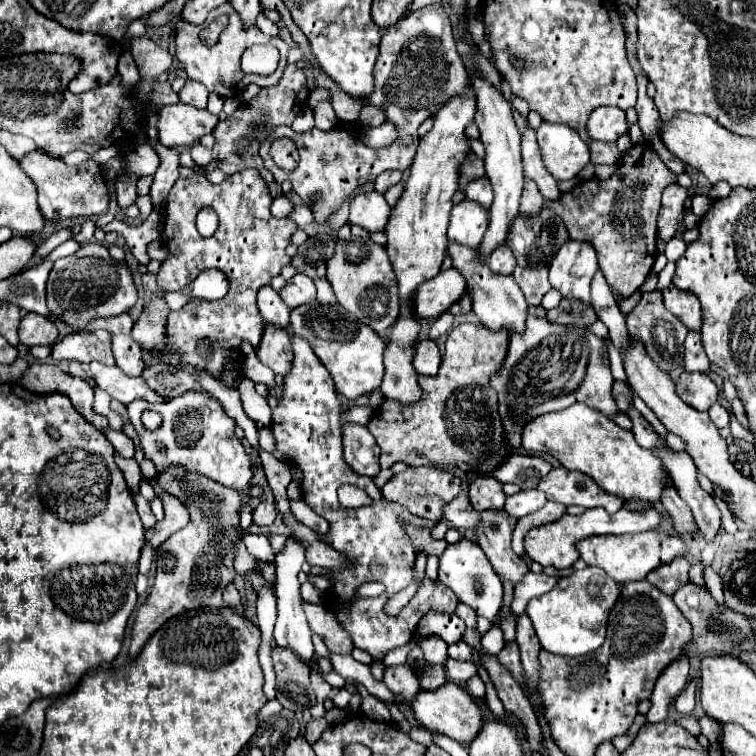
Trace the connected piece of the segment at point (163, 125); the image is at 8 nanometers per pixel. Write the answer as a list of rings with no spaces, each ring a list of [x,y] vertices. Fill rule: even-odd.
[[[175,103],[167,105],[159,113],[159,141],[165,147],[183,147],[191,145],[203,135],[211,133],[217,125],[217,117],[207,109],[197,109],[191,105]]]

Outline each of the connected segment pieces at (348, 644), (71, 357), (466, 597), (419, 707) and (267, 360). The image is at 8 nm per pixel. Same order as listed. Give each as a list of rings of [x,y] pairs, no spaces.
[[[303,601],[303,611],[307,615],[309,627],[313,633],[317,633],[329,651],[333,653],[351,653],[353,649],[353,641],[349,637],[349,633],[335,621],[333,611],[327,605],[313,605]]]
[[[75,331],[65,335],[57,345],[53,345],[53,359],[91,363],[99,361],[103,365],[115,365],[111,353],[111,333],[107,331]]]
[[[461,539],[455,545],[449,545],[445,553],[439,557],[439,581],[445,583],[461,603],[469,605],[477,615],[487,617],[493,621],[493,617],[499,613],[503,603],[503,585],[499,575],[493,571],[491,563],[487,563],[487,557],[483,555],[481,547],[475,541]]]
[[[447,681],[443,687],[435,689],[435,691],[421,691],[415,697],[415,701],[411,701],[411,705],[413,705],[417,721],[423,727],[427,727],[429,731],[433,731],[437,735],[445,735],[457,743],[463,743],[463,745],[469,745],[471,739],[475,739],[475,735],[479,735],[481,725],[483,725],[483,711],[477,705],[477,701],[453,681]]]
[[[267,323],[261,345],[257,347],[257,357],[261,359],[261,363],[271,367],[275,375],[287,375],[293,363],[291,335],[287,333],[287,329]]]

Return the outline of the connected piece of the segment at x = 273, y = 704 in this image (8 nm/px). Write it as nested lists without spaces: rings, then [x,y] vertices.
[[[273,699],[273,701],[267,701],[265,703],[265,707],[257,713],[257,719],[259,719],[259,723],[263,723],[267,717],[271,717],[271,715],[275,715],[275,713],[279,713],[283,707],[279,705],[279,701],[277,699]]]

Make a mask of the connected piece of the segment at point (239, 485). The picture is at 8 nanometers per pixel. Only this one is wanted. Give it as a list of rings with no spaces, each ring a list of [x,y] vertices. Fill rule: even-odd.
[[[191,389],[167,403],[147,403],[147,401],[133,401],[127,405],[131,423],[135,431],[141,437],[141,447],[145,451],[145,457],[151,459],[157,467],[157,471],[167,469],[167,465],[183,465],[189,473],[201,473],[209,479],[233,487],[237,491],[247,491],[251,487],[251,459],[245,453],[241,441],[235,435],[235,419],[231,419],[221,403],[213,399],[203,389]],[[145,409],[159,411],[163,415],[163,425],[157,431],[147,431],[141,425],[141,413]],[[159,443],[163,445],[163,451],[159,453]]]

